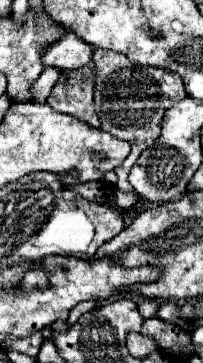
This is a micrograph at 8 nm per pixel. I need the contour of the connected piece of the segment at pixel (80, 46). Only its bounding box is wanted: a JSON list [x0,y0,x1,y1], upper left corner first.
[41,32,93,70]

